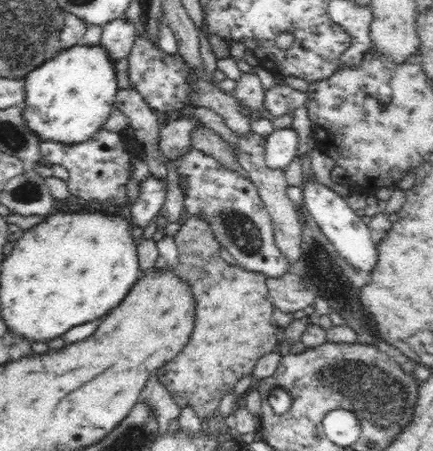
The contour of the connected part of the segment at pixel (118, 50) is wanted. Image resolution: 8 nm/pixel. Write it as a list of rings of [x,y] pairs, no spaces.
[[[124,17],[110,21],[102,29],[100,44],[110,52],[111,58],[118,62],[122,58],[128,58],[134,47],[136,28]]]

